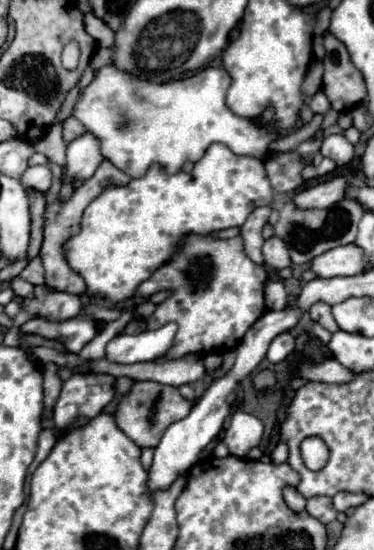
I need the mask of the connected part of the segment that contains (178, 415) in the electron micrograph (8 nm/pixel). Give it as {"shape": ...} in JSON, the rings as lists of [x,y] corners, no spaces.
{"shape":[[[136,382],[128,392],[128,396],[118,404],[118,410],[114,416],[116,416],[118,428],[128,438],[132,438],[140,448],[156,448],[164,430],[170,424],[186,418],[192,406],[194,406],[194,400],[186,400],[184,396],[180,396],[178,388],[158,384],[158,382],[150,382],[150,384]]]}

